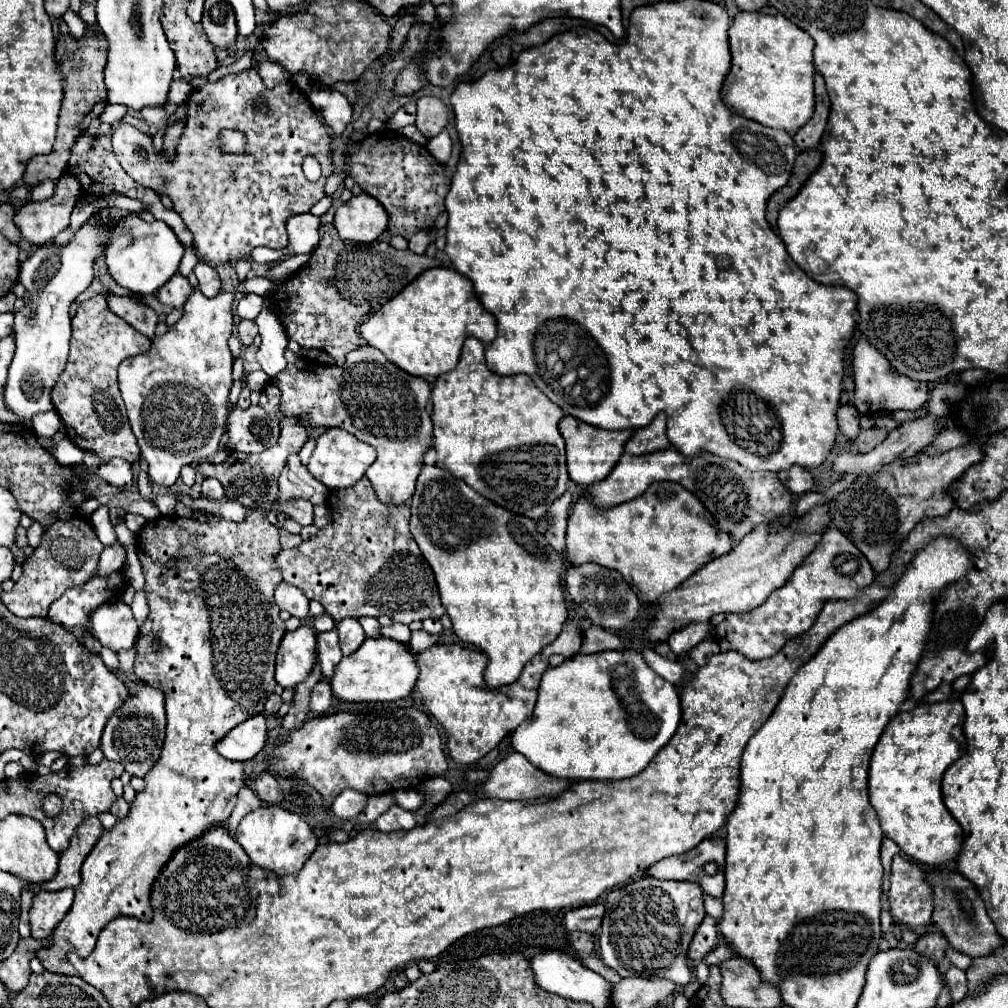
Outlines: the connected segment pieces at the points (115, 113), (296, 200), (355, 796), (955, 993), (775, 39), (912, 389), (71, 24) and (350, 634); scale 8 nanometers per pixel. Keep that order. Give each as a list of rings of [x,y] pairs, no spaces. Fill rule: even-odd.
[[[108,104],[100,116],[102,122],[108,122],[108,124],[114,124],[118,122],[118,118],[122,118],[126,114],[126,108],[124,106],[116,106],[116,104]]]
[[[256,68],[228,74],[214,84],[204,84],[202,88],[196,88],[188,96],[186,106],[188,106],[186,124],[176,144],[174,160],[170,160],[164,152],[156,152],[152,144],[152,136],[142,134],[138,128],[130,124],[118,124],[112,134],[112,146],[114,146],[114,154],[118,162],[122,164],[122,168],[138,184],[152,188],[160,196],[166,194],[172,198],[174,210],[182,216],[184,224],[194,234],[194,248],[202,256],[204,262],[212,266],[238,262],[242,258],[250,258],[252,250],[258,246],[266,246],[272,250],[284,250],[288,246],[286,220],[294,214],[310,212],[310,208],[326,194],[324,184],[326,184],[326,178],[334,170],[332,150],[330,150],[332,138],[328,134],[328,126],[320,120],[318,112],[312,110],[310,100],[292,82],[280,82],[276,88],[266,90]],[[260,98],[266,100],[268,110],[252,110],[252,104],[258,102]],[[222,128],[242,130],[246,136],[250,136],[252,156],[226,156],[224,158],[224,154],[220,154],[220,150],[212,146],[212,140],[218,136]],[[134,146],[144,146],[148,152],[148,160],[140,162],[134,156],[130,156]],[[308,154],[312,154],[322,166],[322,176],[318,182],[310,182],[302,174],[302,160]]]
[[[344,790],[342,794],[336,796],[336,800],[332,802],[332,812],[342,818],[342,820],[352,820],[358,816],[358,812],[364,808],[366,804],[366,794],[356,792],[356,790]]]
[[[950,966],[948,972],[946,972],[946,982],[948,982],[946,986],[948,986],[948,990],[950,990],[952,1004],[954,1004],[954,1002],[960,1002],[960,1000],[966,996],[966,992],[968,992],[968,988],[966,988],[966,972],[960,970],[960,968]]]
[[[738,12],[734,22],[728,30],[730,40],[730,72],[724,78],[720,96],[728,108],[736,114],[756,120],[770,128],[780,128],[786,132],[796,132],[804,126],[814,112],[814,64],[812,64],[812,50],[814,40],[808,32],[800,30],[782,14],[766,14],[766,12]]]
[[[860,338],[852,350],[854,368],[854,406],[860,414],[868,416],[872,412],[896,412],[896,410],[920,410],[928,400],[928,384],[914,382],[904,374],[892,370],[890,362],[872,346],[868,340]]]
[[[68,10],[62,18],[64,18],[64,22],[66,22],[66,24],[68,24],[68,28],[70,28],[70,36],[72,36],[74,40],[80,40],[80,38],[84,36],[84,32],[86,32],[88,24],[86,24],[80,16],[72,14],[72,10]]]
[[[344,618],[342,622],[336,624],[336,628],[338,628],[340,648],[342,648],[344,656],[356,652],[358,646],[366,640],[366,634],[364,634],[364,630],[356,618]]]

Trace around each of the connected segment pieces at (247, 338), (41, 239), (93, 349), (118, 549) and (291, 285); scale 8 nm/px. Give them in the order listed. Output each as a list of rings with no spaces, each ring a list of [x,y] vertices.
[[[242,320],[240,326],[238,326],[238,338],[244,346],[250,346],[252,340],[258,336],[258,328],[252,320]]]
[[[64,172],[64,176],[60,176],[52,198],[44,200],[44,202],[26,202],[14,216],[14,224],[18,226],[22,238],[34,246],[44,246],[48,242],[52,242],[68,224],[70,224],[70,214],[72,208],[76,206],[76,202],[82,198],[82,188],[80,188],[80,180],[76,180],[76,176],[70,176],[70,172]]]
[[[100,292],[82,302],[72,318],[70,356],[64,372],[52,388],[52,404],[66,426],[67,437],[78,448],[92,450],[104,460],[120,456],[128,462],[136,462],[140,452],[120,398],[116,370],[122,360],[148,352],[152,342],[136,332],[128,322],[120,320],[120,316],[110,312],[104,296],[106,294]]]
[[[116,542],[112,546],[104,546],[96,574],[108,576],[108,574],[120,570],[124,566],[124,562],[126,562],[126,548],[120,542]]]
[[[332,226],[324,232],[310,260],[274,288],[268,302],[290,340],[298,342],[302,348],[324,350],[334,358],[336,366],[342,366],[346,354],[360,346],[360,324],[406,288],[418,274],[442,262],[418,256],[410,250],[396,250],[380,240],[374,244],[346,242],[338,238]]]

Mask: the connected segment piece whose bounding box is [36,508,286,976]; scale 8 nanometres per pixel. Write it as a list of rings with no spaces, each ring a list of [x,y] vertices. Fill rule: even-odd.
[[[252,508],[248,510],[248,518],[240,524],[222,518],[200,524],[192,518],[160,516],[140,530],[138,544],[142,544],[140,562],[146,578],[144,594],[150,612],[136,642],[134,674],[140,682],[160,688],[166,696],[166,740],[160,760],[144,776],[146,788],[136,796],[130,814],[116,822],[110,832],[104,832],[88,860],[84,860],[82,884],[76,888],[76,898],[68,916],[64,916],[52,934],[52,946],[48,950],[38,950],[36,954],[46,970],[69,976],[77,975],[77,972],[64,960],[66,952],[74,950],[78,956],[88,956],[94,950],[100,930],[116,916],[134,916],[148,922],[152,918],[148,890],[172,852],[192,838],[198,838],[204,830],[220,826],[230,818],[234,798],[242,786],[244,768],[240,768],[238,762],[224,760],[214,750],[214,744],[244,718],[264,712],[264,702],[276,686],[276,650],[286,632],[286,624],[280,620],[280,610],[274,602],[274,590],[280,584],[280,572],[274,568],[272,560],[274,552],[280,550],[278,528],[268,522],[266,512]],[[172,544],[180,544],[176,546],[176,552],[180,552],[184,560],[178,566],[168,568],[162,560],[168,560],[174,554]]]

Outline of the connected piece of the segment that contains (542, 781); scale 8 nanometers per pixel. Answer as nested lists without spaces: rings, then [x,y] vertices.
[[[510,750],[506,758],[502,758],[498,764],[494,764],[488,772],[488,778],[480,784],[482,794],[488,798],[498,800],[532,800],[532,798],[544,798],[544,796],[556,796],[558,792],[566,790],[572,782],[548,776],[546,772],[540,772],[540,768],[532,766],[520,752]]]

